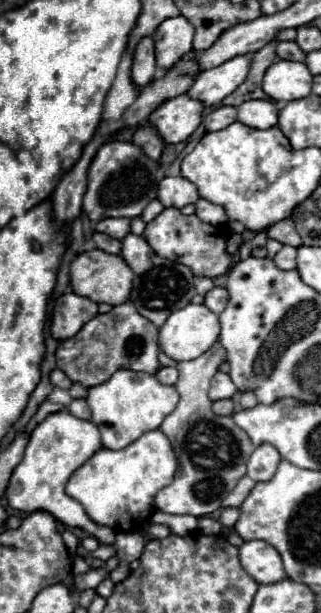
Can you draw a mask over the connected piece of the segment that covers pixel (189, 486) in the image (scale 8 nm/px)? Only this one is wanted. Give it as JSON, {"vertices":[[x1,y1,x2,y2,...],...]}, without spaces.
{"vertices":[[215,342,211,350,207,350,199,358,177,364,179,382,175,384,175,388,181,398,177,408,163,420,161,430,175,446,173,450,177,452,179,470,183,472,177,472,175,480,167,488,163,488,155,498,157,508,167,514,191,514,199,518,221,508,223,496,227,496,235,488,237,478,245,474,247,460,255,448,249,436,245,436,245,432,237,428,233,418,217,416,211,410,213,402,207,396,209,380,223,362,225,348]]}

